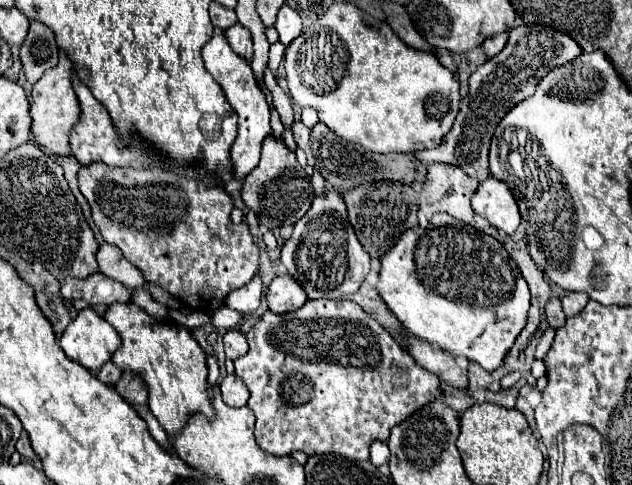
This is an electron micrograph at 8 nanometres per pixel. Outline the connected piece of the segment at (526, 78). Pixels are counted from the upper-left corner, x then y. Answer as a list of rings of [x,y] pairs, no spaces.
[[[520,24],[518,28],[510,30],[510,38],[500,54],[486,60],[472,76],[470,76],[470,100],[462,102],[460,112],[454,120],[454,128],[446,134],[446,140],[436,150],[420,150],[414,152],[414,160],[428,166],[434,162],[444,162],[462,168],[466,174],[478,178],[480,182],[488,178],[488,148],[490,138],[502,120],[502,116],[520,100],[534,94],[534,88],[542,76],[546,76],[548,70],[554,66],[566,64],[580,56],[582,50],[578,50],[578,44],[554,30],[554,28],[542,28],[538,24]]]

